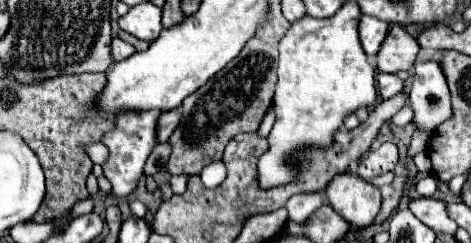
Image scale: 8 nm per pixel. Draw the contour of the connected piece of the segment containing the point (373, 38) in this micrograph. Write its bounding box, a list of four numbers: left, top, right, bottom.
[360,16,390,58]

